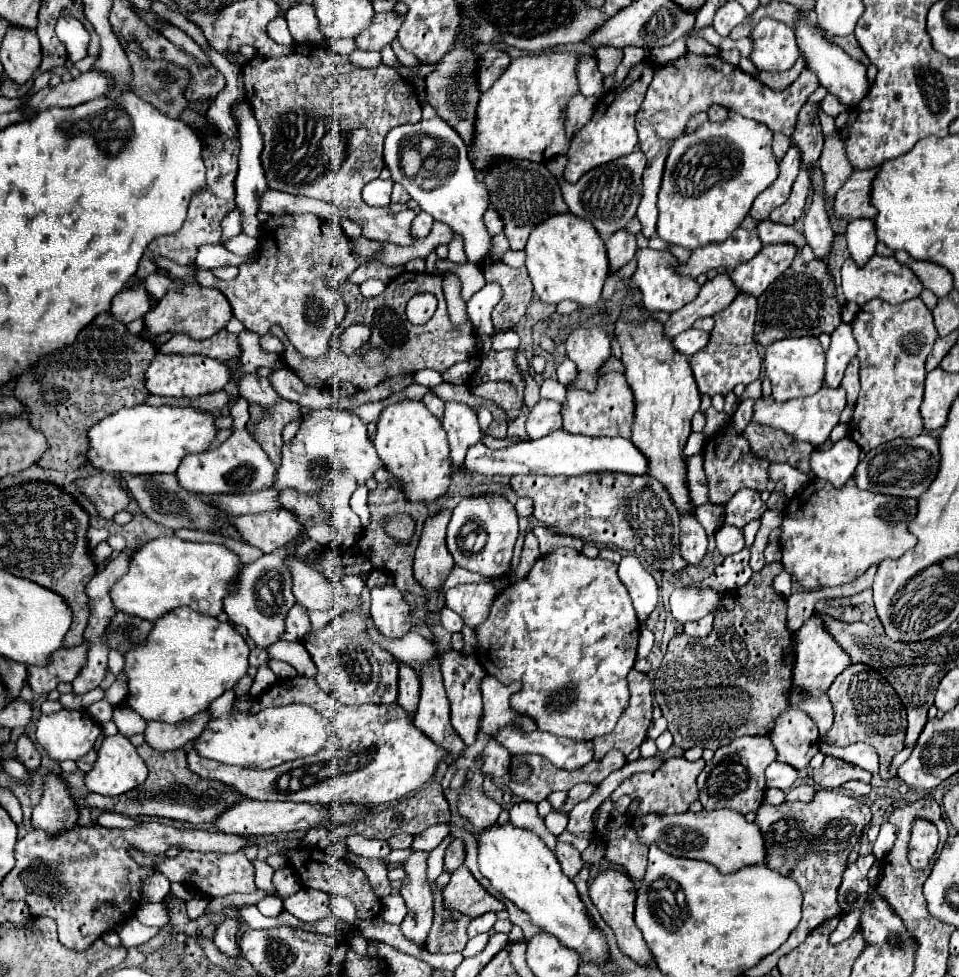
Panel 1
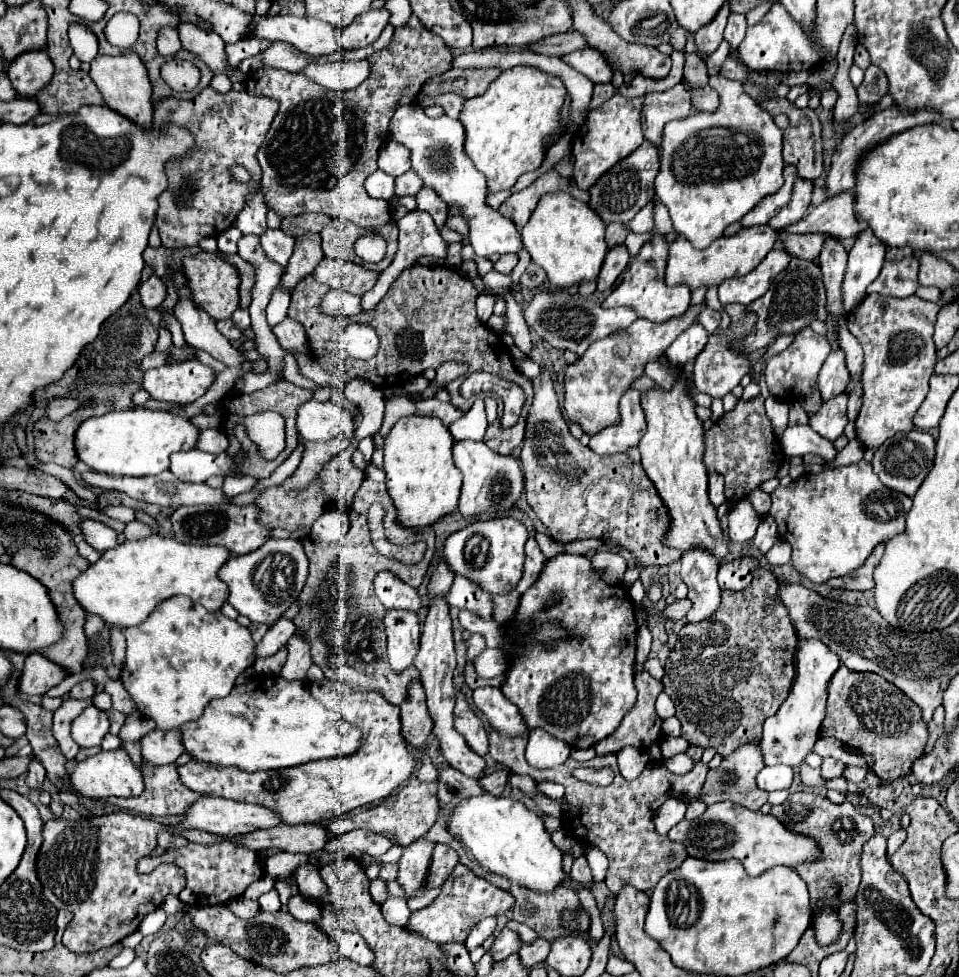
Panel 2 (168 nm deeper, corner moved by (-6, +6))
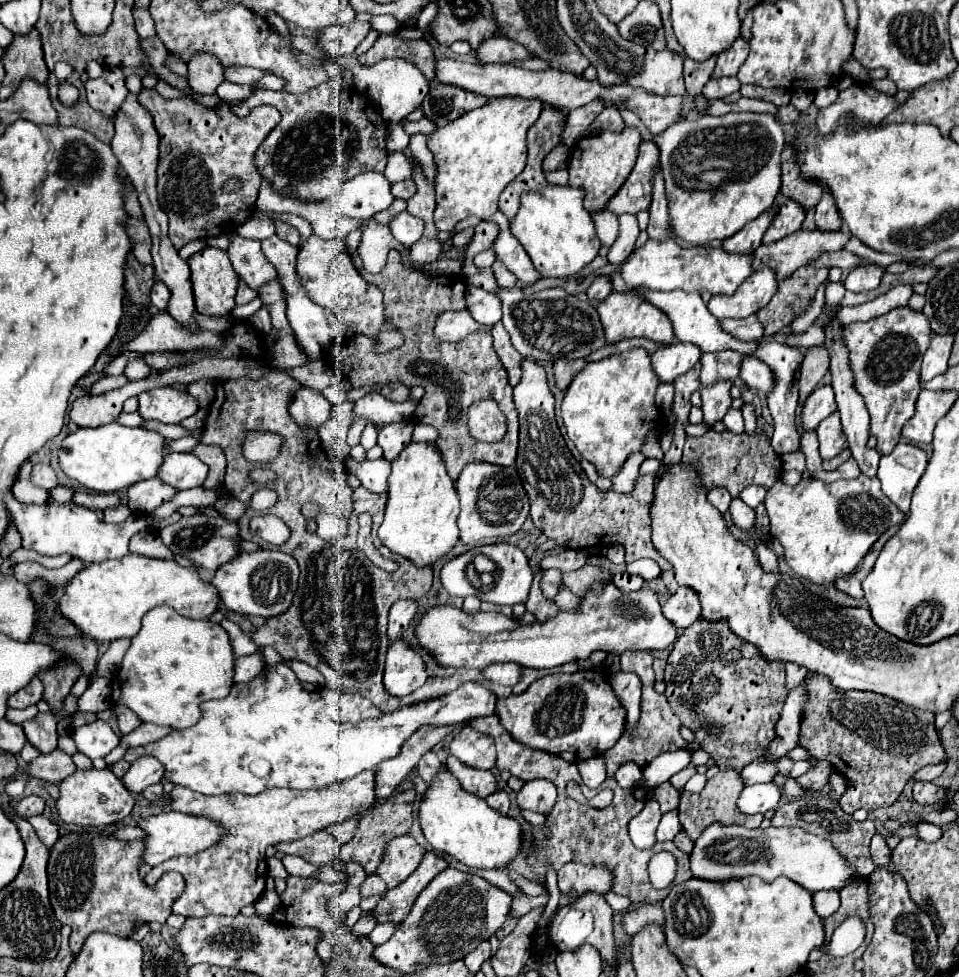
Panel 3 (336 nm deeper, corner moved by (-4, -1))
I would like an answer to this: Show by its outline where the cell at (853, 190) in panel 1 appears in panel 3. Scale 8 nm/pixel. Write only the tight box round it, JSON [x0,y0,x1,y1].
[752,231,850,281]

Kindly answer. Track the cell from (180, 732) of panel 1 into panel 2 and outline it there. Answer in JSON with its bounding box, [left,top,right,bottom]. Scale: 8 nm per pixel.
[142,728,184,766]

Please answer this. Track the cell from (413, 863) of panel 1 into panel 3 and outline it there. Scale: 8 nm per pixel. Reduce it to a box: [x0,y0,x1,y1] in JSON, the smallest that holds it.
[376,835,426,889]

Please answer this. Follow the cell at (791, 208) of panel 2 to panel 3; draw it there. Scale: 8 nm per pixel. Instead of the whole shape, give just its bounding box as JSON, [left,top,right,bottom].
[762,199,804,243]

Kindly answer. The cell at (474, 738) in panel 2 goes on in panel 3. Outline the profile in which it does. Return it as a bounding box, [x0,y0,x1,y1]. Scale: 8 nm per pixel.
[450,727,496,769]

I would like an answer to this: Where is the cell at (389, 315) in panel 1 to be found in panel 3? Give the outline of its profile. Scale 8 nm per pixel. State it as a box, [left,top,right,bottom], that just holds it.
[324,229,518,481]

